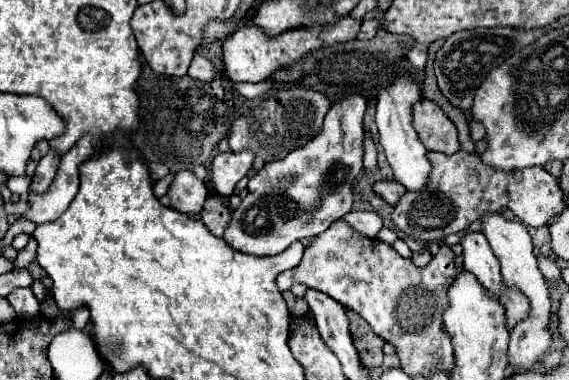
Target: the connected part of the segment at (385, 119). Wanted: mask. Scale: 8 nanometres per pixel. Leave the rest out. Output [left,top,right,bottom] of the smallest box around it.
[376,77,432,189]

